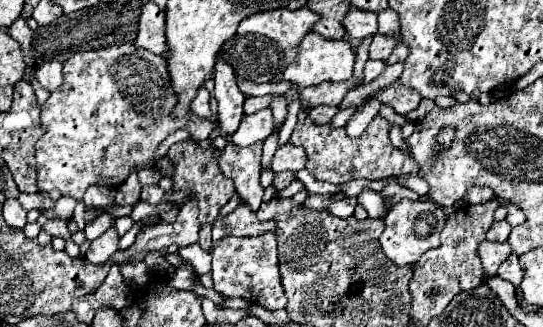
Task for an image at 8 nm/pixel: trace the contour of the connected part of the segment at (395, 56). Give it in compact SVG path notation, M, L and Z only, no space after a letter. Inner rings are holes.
M398 42L398 46L396 46L396 48L392 50L392 54L388 56L388 64L402 62L408 54L410 54L410 46L404 46L404 42Z

